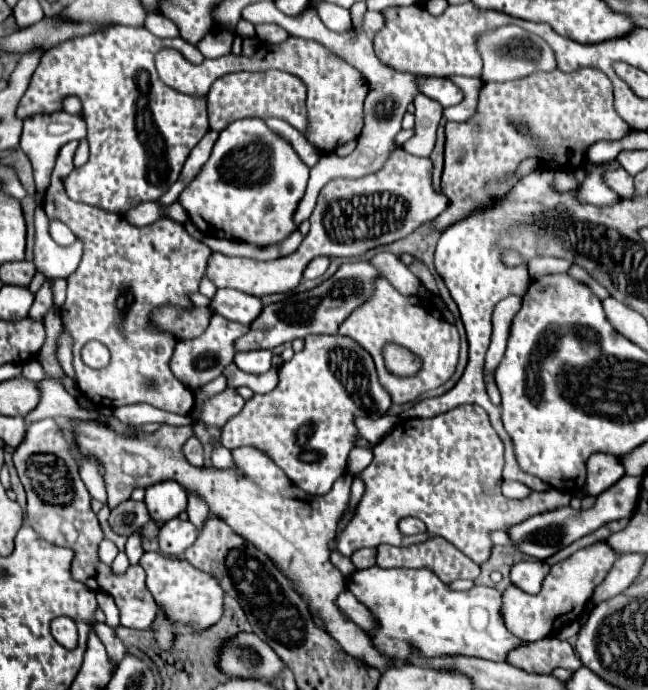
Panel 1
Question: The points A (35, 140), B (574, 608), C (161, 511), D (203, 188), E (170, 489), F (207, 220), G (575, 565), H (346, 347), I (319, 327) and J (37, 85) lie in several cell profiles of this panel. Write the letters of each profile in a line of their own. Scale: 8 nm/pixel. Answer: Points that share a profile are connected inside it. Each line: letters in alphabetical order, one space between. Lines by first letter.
A
B G
C E
D F
H
I
J

